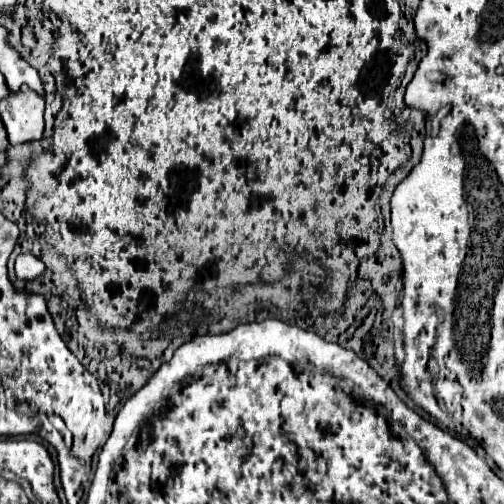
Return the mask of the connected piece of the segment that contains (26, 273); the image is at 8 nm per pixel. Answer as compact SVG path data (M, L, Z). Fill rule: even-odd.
M30 253L18 255L18 259L16 259L16 277L18 279L32 281L32 279L40 277L44 271L46 271L46 265L38 257L34 257Z

